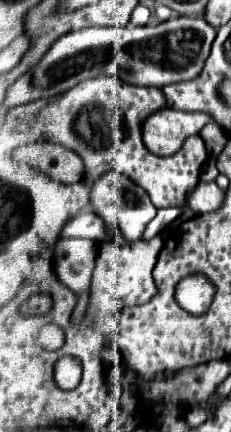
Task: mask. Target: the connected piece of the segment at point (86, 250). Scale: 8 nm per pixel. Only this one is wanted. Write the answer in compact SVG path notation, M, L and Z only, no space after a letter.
M60 238L54 248L58 280L74 294L90 294L98 244L86 238Z

